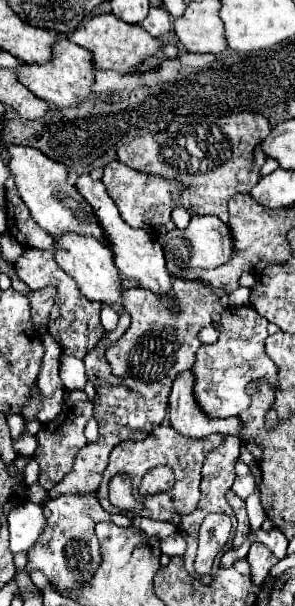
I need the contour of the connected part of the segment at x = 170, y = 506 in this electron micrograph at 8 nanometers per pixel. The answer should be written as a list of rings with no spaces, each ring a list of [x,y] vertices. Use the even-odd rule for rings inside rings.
[[[158,426],[154,428],[146,440],[142,442],[134,442],[134,440],[128,440],[124,444],[118,444],[112,454],[110,454],[110,462],[108,462],[108,468],[104,472],[104,480],[100,484],[100,488],[96,490],[98,494],[98,500],[102,504],[102,508],[110,514],[122,514],[120,508],[114,508],[108,500],[108,482],[112,476],[120,474],[120,472],[126,472],[132,476],[132,490],[138,488],[138,484],[142,482],[144,474],[156,466],[170,466],[172,472],[176,474],[176,484],[166,490],[164,494],[154,494],[154,496],[146,496],[146,498],[138,498],[146,504],[144,510],[140,512],[124,512],[126,516],[146,516],[146,518],[152,518],[152,520],[164,520],[164,522],[172,522],[178,526],[180,518],[184,514],[192,514],[194,508],[198,506],[198,498],[200,498],[200,468],[202,468],[202,462],[206,458],[208,452],[212,452],[216,446],[220,446],[224,442],[224,434],[210,434],[206,438],[188,438],[188,436],[182,436],[178,434],[174,428],[170,426]]]

